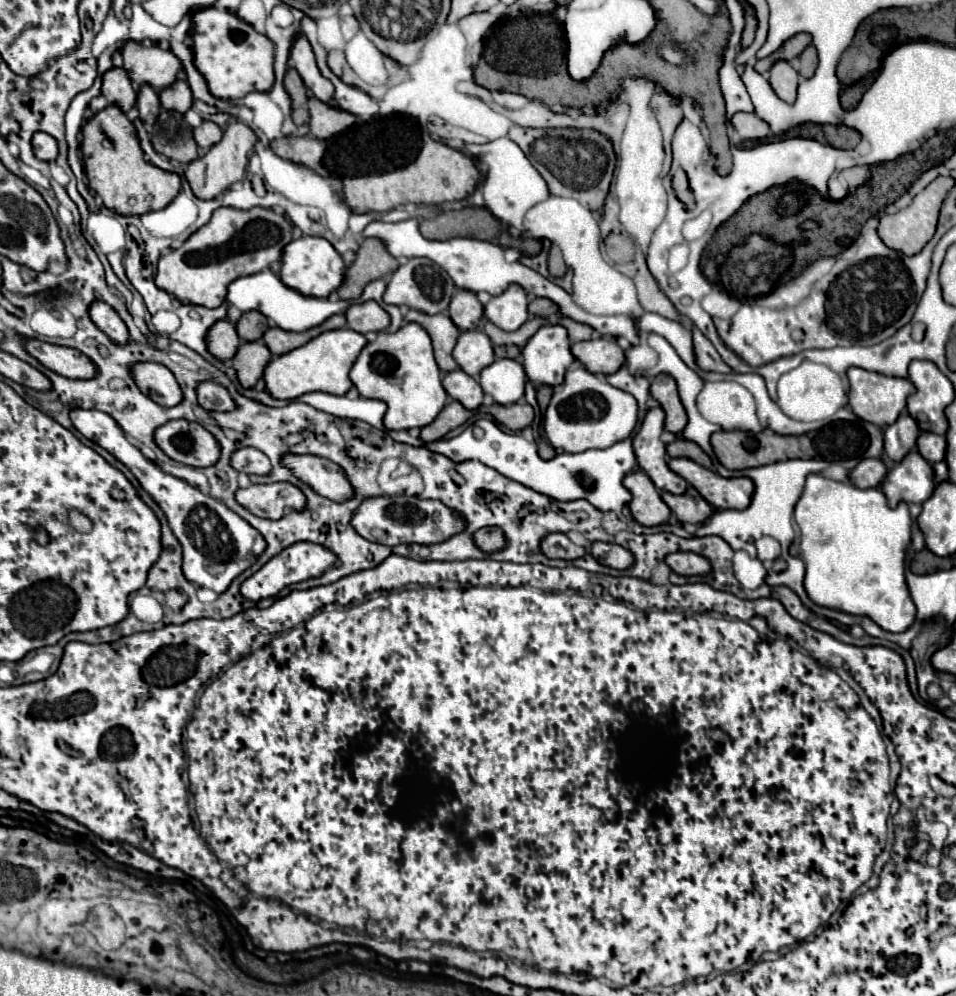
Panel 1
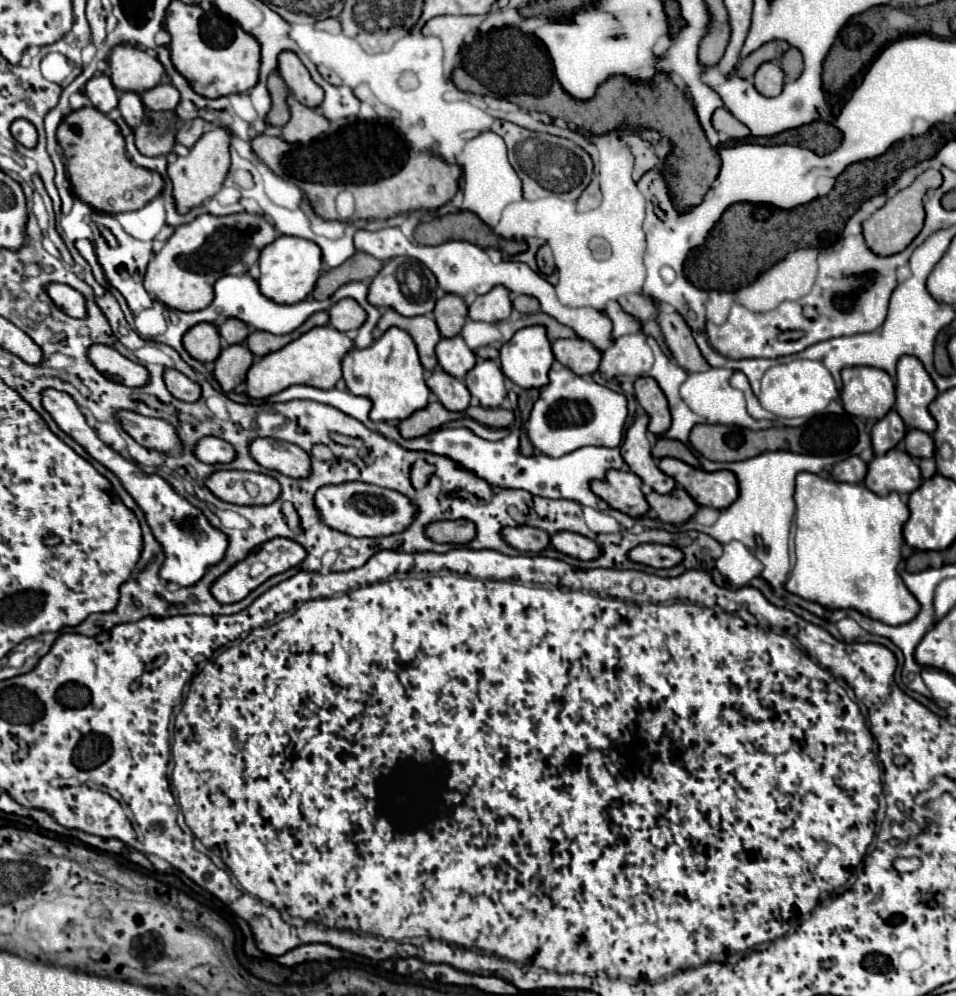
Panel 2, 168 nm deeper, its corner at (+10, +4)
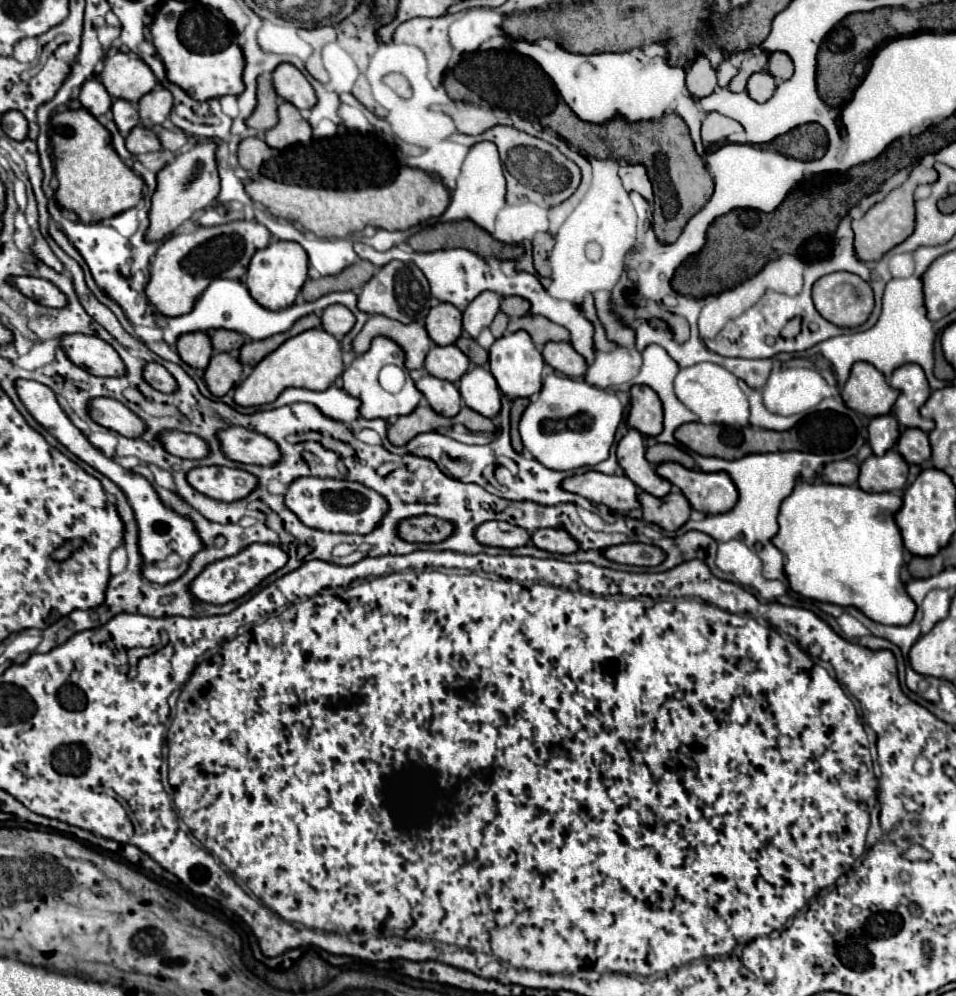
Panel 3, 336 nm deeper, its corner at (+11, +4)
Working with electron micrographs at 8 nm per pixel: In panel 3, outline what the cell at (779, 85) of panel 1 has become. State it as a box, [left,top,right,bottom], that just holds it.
[746,73,776,103]

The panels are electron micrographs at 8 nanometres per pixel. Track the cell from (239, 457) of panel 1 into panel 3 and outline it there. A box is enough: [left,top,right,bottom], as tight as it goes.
[158,431,208,459]

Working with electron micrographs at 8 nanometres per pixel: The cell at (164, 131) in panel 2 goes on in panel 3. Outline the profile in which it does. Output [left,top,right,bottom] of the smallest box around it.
[126,125,160,155]

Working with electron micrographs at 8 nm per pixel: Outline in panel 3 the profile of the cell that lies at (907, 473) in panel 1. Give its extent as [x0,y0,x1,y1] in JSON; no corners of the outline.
[858,449,906,493]

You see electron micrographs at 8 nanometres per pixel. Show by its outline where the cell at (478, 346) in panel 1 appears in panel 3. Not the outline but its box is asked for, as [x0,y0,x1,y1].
[424,345,470,381]

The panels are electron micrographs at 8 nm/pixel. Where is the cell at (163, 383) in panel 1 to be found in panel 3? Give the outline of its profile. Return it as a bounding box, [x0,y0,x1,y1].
[58,333,124,375]

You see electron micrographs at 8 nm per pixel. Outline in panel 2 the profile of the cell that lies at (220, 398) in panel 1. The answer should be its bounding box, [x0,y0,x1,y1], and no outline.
[165,369,201,403]

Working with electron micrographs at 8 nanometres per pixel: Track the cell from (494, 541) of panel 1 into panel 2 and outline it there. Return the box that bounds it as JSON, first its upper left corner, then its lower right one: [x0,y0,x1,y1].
[427,521,477,545]

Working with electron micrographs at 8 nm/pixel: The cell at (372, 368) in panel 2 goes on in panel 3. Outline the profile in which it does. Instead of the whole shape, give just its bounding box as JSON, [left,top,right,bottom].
[342,337,422,419]

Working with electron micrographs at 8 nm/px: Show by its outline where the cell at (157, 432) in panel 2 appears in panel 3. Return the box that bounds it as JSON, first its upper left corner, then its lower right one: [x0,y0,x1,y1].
[88,397,144,437]

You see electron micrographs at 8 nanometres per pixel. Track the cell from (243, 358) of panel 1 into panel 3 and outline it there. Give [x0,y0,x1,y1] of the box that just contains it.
[204,353,242,397]

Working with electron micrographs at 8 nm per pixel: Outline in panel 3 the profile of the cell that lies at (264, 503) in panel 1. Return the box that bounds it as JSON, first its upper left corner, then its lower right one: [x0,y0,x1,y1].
[186,467,256,501]

